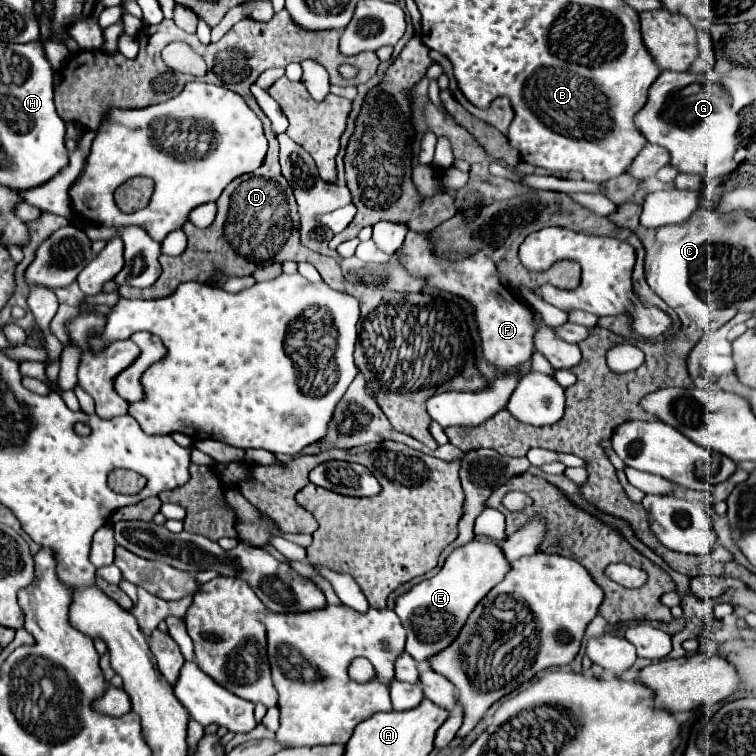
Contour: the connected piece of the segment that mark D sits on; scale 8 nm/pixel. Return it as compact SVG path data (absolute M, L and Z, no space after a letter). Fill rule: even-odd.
M267 118L261 122L265 128L265 136L269 140L265 162L255 172L235 178L223 190L223 194L217 200L217 218L209 228L197 230L191 222L183 226L183 232L187 234L187 248L179 256L161 256L163 274L153 286L149 288L121 286L119 294L123 298L145 298L145 300L165 298L183 282L189 280L209 282L217 268L231 276L249 276L257 268L263 268L271 262L285 262L285 260L311 262L309 250L299 242L297 204L291 186L285 182L279 170L275 134Z

